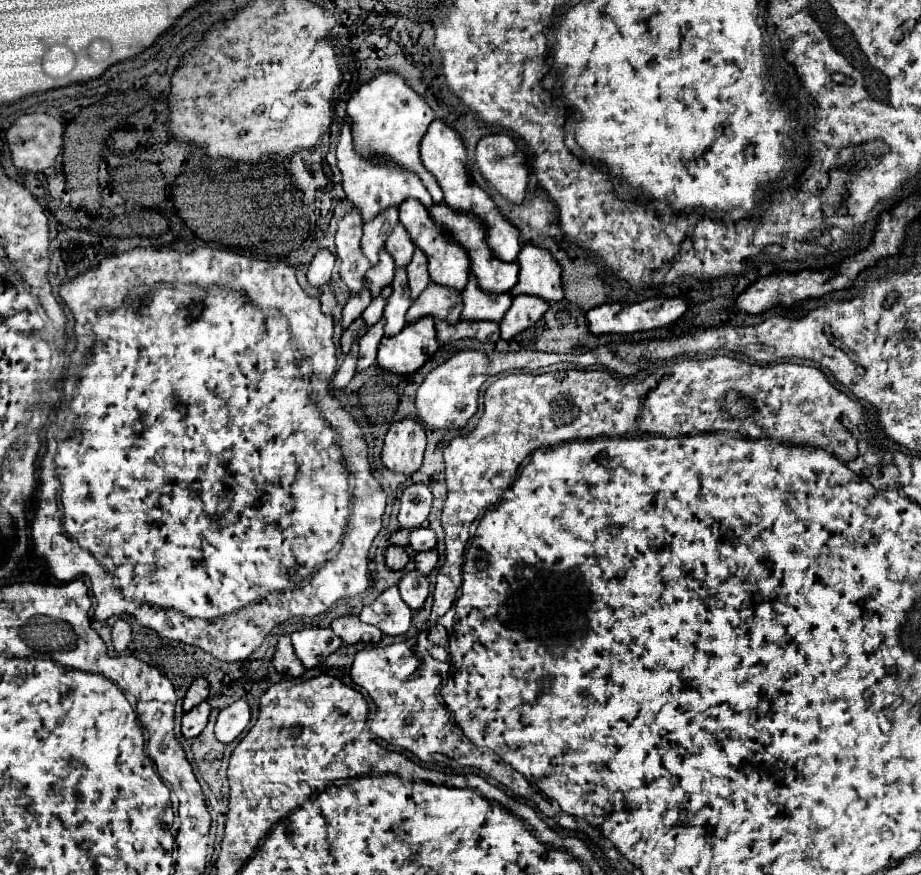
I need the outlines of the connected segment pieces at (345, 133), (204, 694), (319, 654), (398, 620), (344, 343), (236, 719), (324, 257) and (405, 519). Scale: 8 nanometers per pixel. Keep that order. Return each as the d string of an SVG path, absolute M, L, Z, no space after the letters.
M349 121L341 129L341 139L337 145L337 167L343 173L343 191L347 195L347 201L355 209L361 211L363 223L375 219L383 209L399 207L405 199L417 199L427 209L431 209L431 205L433 205L429 191L423 187L421 179L417 179L417 175L413 175L411 171L399 171L399 167L393 167L393 165L377 165L377 163L363 159L361 155L357 155L353 151Z
M197 677L197 679L191 683L191 687L189 687L187 695L185 695L183 709L185 709L185 711L191 711L195 705L199 705L201 701L205 701L207 697L209 697L209 683L207 683L203 677Z
M319 627L295 631L291 633L291 641L305 669L313 669L325 663L325 659L331 653L335 653L343 643L331 629L319 629Z
M389 587L371 605L363 607L359 619L363 623L375 625L383 635L403 635L411 625L413 611L399 597L397 587Z
M363 319L353 321L351 327L341 335L341 353L347 355L347 351L351 349L351 345L353 345L355 341L359 341L359 339L365 335L365 331L367 331L367 327L365 327Z
M239 699L235 703L231 703L229 707L221 709L217 715L217 723L215 723L215 735L221 743L231 743L235 741L243 729L249 725L249 705L245 699Z
M321 249L317 251L317 255L313 257L309 271L307 271L307 281L311 287L321 289L329 279L331 279L331 271L335 265L335 257L331 255L329 249Z
M409 485L403 491L401 497L401 507L399 507L399 525L405 529L415 529L419 527L431 509L431 501L433 495L429 491L429 487L425 485Z

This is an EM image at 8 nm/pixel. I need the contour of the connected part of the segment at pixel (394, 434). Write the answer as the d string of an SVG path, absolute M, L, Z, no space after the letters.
M403 419L393 423L385 435L381 463L393 473L411 475L419 471L425 451L425 431L419 421Z

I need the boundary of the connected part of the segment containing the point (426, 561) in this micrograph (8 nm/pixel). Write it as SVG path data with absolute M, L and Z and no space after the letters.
M431 549L431 551L425 551L425 553L417 553L415 555L415 565L417 565L419 573L429 575L433 571L433 567L437 565L437 551Z

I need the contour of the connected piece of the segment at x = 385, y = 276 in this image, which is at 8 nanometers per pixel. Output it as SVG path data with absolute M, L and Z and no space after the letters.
M383 249L379 255L379 263L375 267L371 267L365 275L365 287L371 291L373 297L381 295L383 287L393 283L393 275L395 275L395 265L391 255Z

